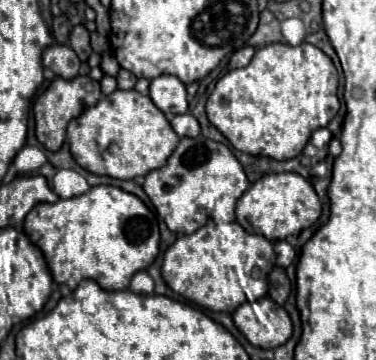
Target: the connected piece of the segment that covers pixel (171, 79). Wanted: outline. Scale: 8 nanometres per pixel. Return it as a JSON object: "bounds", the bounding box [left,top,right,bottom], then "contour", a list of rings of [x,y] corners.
{"bounds":[151,75,189,115],"contour":[[[161,75],[157,79],[151,81],[151,99],[153,103],[167,115],[179,115],[179,113],[187,113],[189,109],[189,101],[187,101],[187,91],[185,85],[181,83],[179,77],[175,75]]]}

